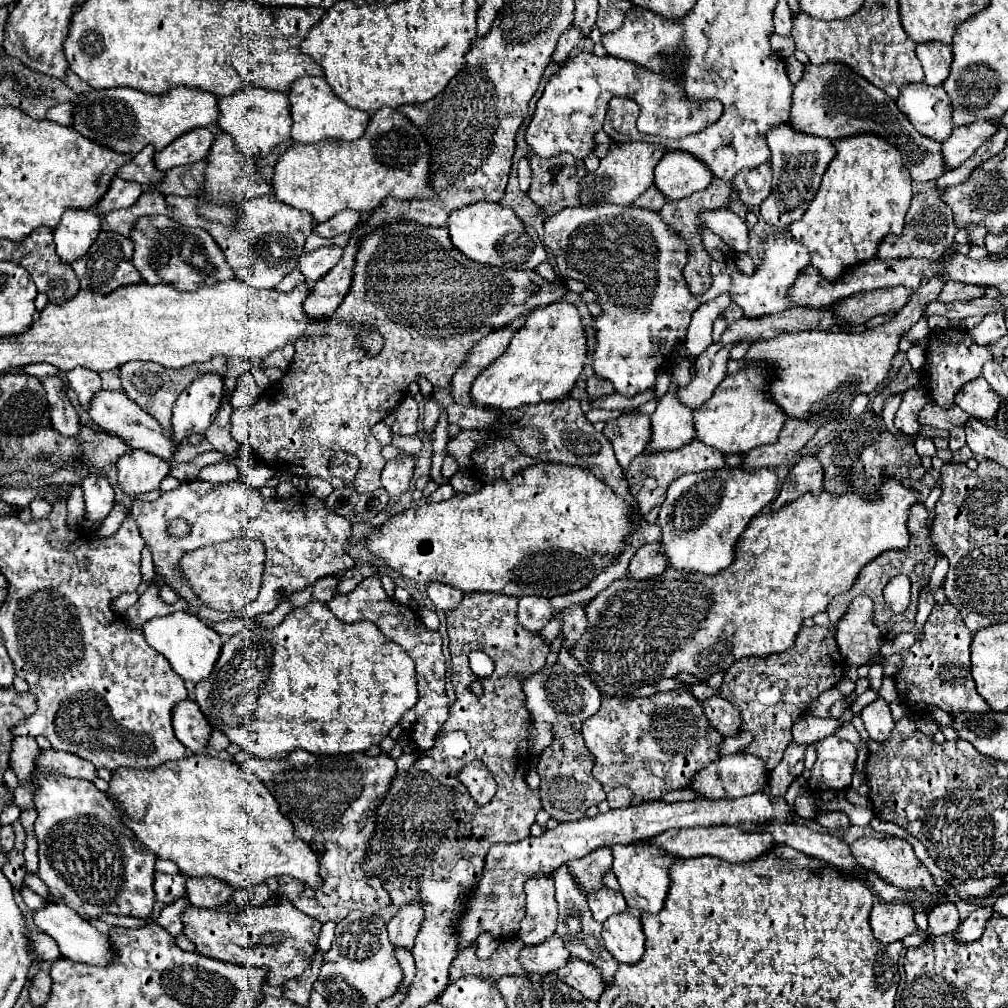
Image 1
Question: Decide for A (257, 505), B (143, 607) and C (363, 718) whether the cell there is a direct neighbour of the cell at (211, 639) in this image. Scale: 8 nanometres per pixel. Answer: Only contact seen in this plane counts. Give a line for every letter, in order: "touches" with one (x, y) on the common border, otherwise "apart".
A: touches (196, 617)
B: touches (162, 616)
C: touches (214, 664)

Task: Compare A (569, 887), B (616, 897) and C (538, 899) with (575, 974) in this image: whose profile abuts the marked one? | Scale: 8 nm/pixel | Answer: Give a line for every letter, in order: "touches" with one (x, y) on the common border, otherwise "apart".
A: touches (592, 965)
B: apart
C: apart

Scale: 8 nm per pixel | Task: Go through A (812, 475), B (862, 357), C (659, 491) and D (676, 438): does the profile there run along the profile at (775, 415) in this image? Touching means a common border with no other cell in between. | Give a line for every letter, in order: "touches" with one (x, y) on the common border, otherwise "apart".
A: apart
B: touches (768, 383)
C: touches (709, 445)
D: touches (693, 423)

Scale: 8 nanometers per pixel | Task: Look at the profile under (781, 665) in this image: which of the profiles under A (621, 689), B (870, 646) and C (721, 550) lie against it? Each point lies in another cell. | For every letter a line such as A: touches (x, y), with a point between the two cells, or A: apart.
A: touches (769, 655)
B: touches (839, 649)
C: apart

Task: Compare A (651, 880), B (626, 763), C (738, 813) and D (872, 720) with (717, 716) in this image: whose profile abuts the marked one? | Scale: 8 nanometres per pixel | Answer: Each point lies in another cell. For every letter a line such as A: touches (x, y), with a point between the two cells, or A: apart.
A: apart
B: touches (708, 721)
C: apart
D: apart

